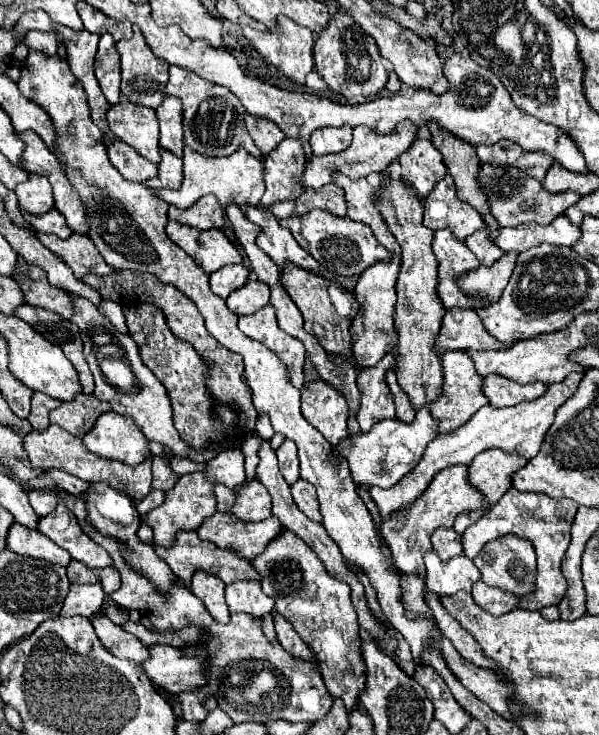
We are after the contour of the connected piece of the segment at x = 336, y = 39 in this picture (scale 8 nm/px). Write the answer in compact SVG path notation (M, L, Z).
M337 13L321 31L313 47L313 57L315 69L321 73L329 89L343 95L347 101L367 99L385 89L387 69L381 63L377 43L371 35L363 33L361 27L347 13Z

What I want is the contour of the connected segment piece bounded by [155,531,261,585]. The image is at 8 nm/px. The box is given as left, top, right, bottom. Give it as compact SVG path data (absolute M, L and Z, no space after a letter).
M181 531L177 535L177 541L173 547L155 547L155 553L165 559L165 563L169 565L169 569L183 581L183 585L191 583L191 577L195 571L203 569L215 577L219 577L225 585L235 583L235 581L261 581L261 575L255 571L253 561L241 557L237 551L233 549L221 549L209 541L199 539L199 535L195 531Z

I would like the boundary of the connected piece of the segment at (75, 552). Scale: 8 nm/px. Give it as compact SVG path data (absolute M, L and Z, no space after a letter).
M59 503L57 509L49 513L47 517L41 517L39 523L41 523L39 531L43 535L47 535L59 547L67 549L73 559L85 563L87 567L113 565L111 555L101 545L97 545L93 539L89 539L89 535L85 535L73 511L69 511L63 503Z

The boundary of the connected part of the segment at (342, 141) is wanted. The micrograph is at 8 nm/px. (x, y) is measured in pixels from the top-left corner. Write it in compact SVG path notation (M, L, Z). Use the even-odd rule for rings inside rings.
M349 125L345 127L323 127L319 131L313 131L311 135L311 149L313 155L327 155L327 153L341 153L349 147L353 137L353 129Z

